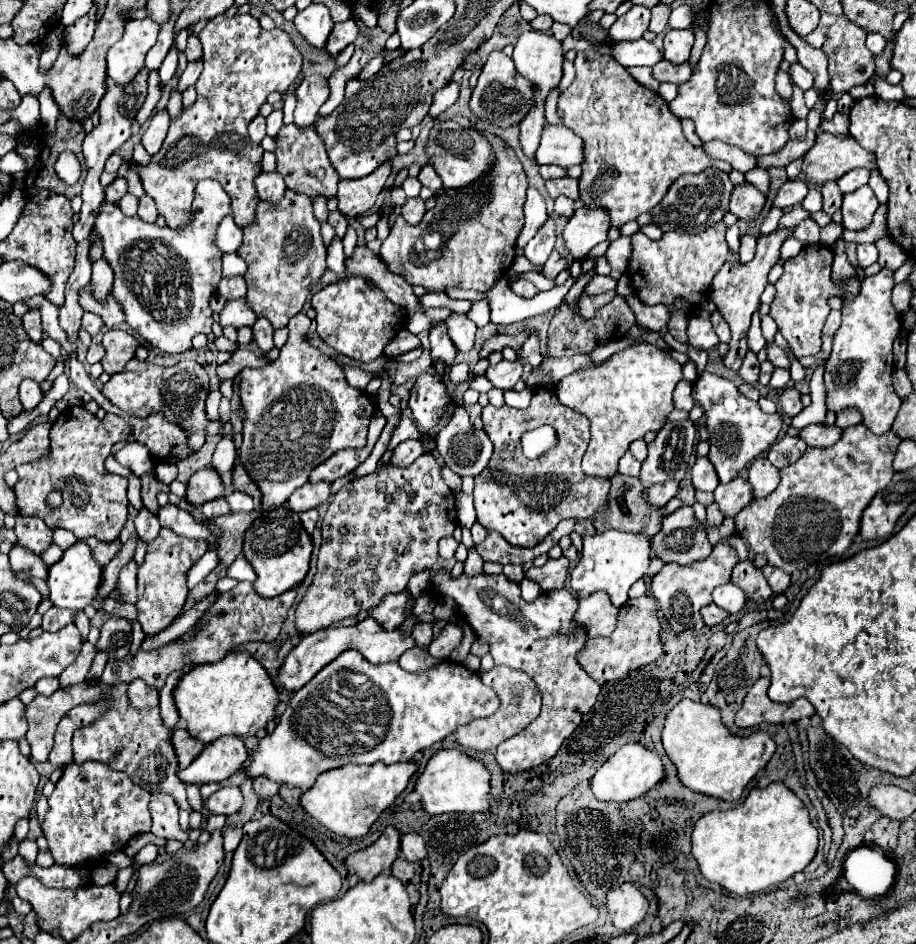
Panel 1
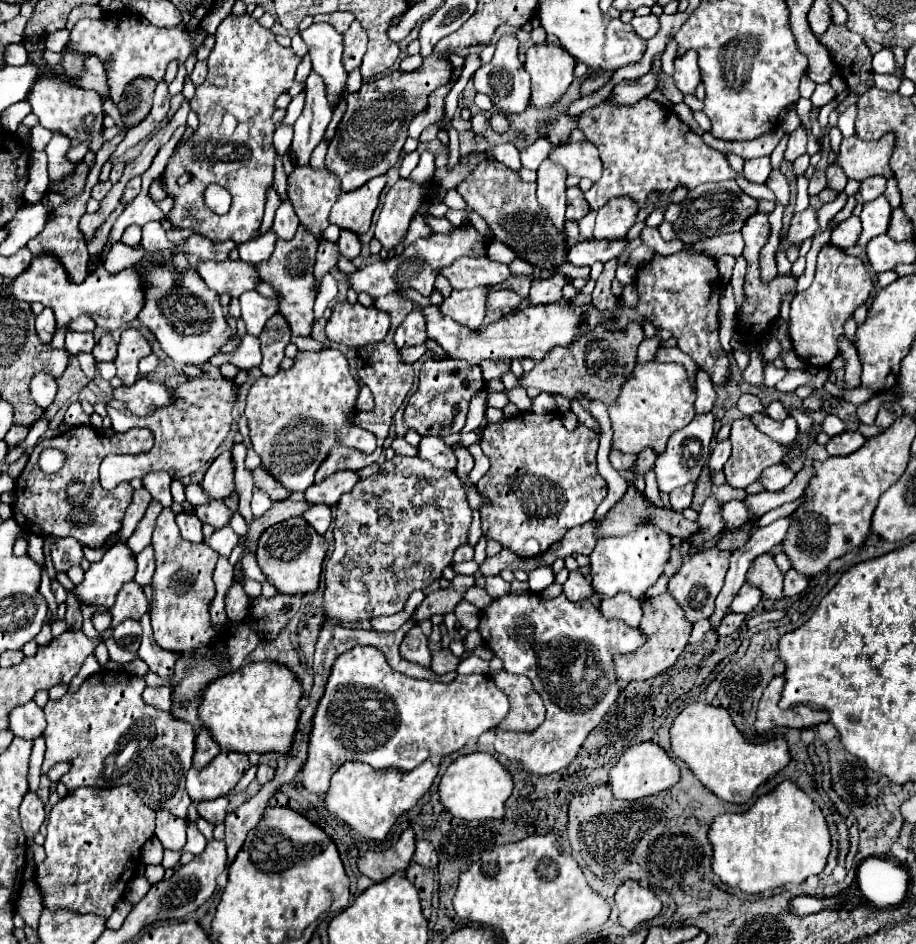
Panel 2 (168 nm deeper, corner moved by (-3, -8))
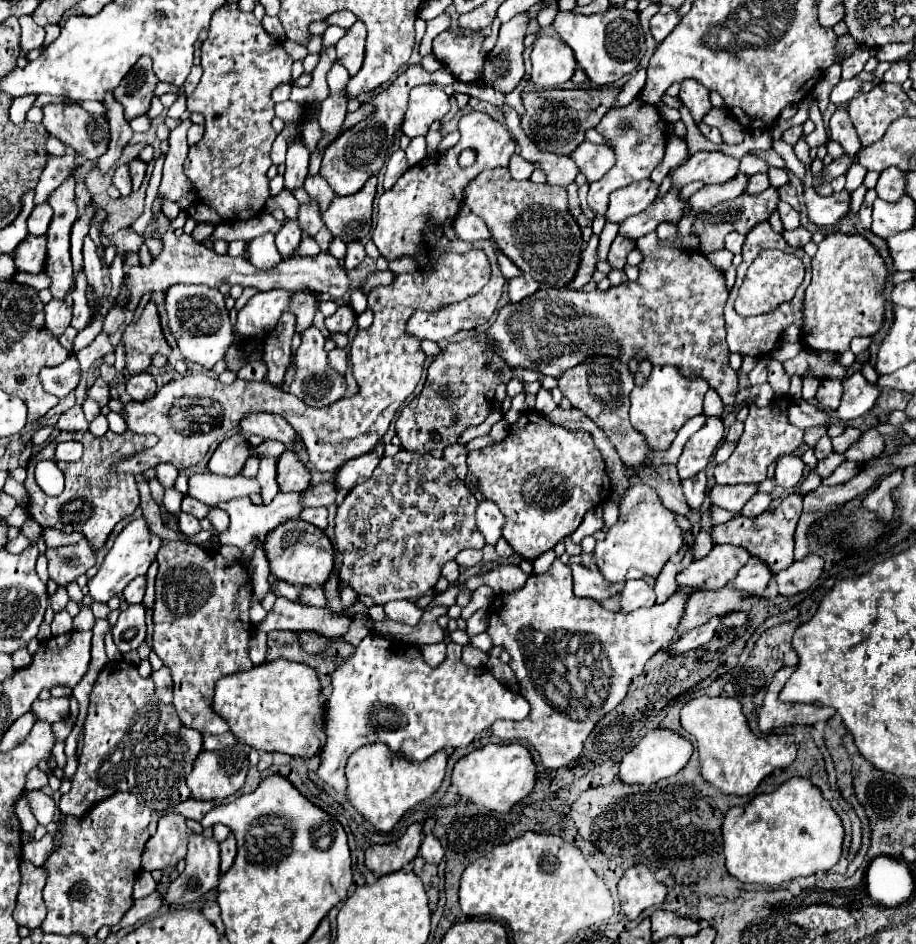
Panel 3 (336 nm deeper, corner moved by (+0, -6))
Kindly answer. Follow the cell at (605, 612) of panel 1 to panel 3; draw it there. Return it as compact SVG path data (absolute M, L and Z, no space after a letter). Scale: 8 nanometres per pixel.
M627 580L619 594L621 612L633 612L637 608L649 608L655 604L653 586L647 580Z

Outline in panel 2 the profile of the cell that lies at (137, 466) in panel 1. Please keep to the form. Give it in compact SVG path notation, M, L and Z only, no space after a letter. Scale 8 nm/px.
M150 472L144 476L142 482L144 482L144 488L152 494L152 498L156 498L166 508L172 506L172 496L170 496L172 478L168 476L168 472Z

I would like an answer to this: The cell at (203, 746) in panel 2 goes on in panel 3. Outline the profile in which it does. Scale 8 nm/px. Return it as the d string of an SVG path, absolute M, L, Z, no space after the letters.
M225 732L225 734L221 734L221 736L216 736L209 733L203 734L203 750L217 751L234 745L235 736L233 736L231 732Z

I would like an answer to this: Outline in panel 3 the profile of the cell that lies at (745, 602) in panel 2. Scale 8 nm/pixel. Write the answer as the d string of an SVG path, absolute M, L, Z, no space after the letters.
M749 558L749 562L741 568L737 578L733 580L733 588L747 596L761 596L769 580L771 580L769 570L765 570L765 566L757 562L757 558Z

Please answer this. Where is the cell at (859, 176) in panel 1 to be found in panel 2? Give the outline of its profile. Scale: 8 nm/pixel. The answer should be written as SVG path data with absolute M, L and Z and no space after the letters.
M872 176L872 178L866 178L860 186L860 196L864 202L870 202L874 198L878 198L880 194L884 194L884 188L886 188L886 178L884 176Z

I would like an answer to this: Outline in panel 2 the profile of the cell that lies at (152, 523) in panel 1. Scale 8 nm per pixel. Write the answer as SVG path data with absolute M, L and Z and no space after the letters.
M148 546L138 554L138 572L134 576L134 582L140 584L140 588L144 588L150 586L152 576L154 576L154 550L152 546Z

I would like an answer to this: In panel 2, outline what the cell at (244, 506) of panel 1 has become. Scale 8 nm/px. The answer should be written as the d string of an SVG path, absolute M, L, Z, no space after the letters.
M256 490L254 498L252 498L252 512L254 516L262 516L274 502L268 498L268 494L264 490Z

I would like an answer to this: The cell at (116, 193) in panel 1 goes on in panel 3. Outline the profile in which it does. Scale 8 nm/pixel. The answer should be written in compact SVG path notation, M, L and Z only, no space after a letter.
M139 160L129 162L129 174L131 174L131 180L133 180L133 190L139 190L141 182L145 178L145 170L147 170L145 162L139 162Z

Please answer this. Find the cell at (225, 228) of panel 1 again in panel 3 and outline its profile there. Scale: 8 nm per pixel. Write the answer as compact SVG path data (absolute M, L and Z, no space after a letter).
M271 232L249 240L247 254L249 254L249 262L261 270L269 270L277 266L277 262L281 262L281 254L275 246L275 236Z

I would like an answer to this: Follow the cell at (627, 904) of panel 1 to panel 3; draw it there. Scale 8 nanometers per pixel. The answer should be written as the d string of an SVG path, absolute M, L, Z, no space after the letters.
M645 864L629 868L619 880L619 902L627 920L635 920L647 908L659 908L665 896L665 884L657 882L653 870Z

